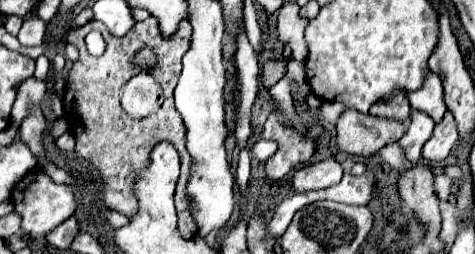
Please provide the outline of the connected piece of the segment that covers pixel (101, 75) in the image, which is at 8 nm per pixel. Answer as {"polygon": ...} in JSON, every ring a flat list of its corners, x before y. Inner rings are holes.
{"polygon":[[153,16,149,20,137,22,135,28,129,34,125,34,123,38,111,36,107,32,107,28,95,20,87,22,81,28,67,30,63,36,65,44,75,44,79,48,79,60,73,64,73,68,69,72,69,82,67,82,63,98,65,118,69,122,69,130,77,138,77,146,75,146,77,154,81,158,89,160,101,172,103,188,105,188,103,202,111,210,117,210,129,218,135,216,135,210,137,210,137,198,133,192,135,178,139,176,139,170,143,170,147,166,153,146,167,140,177,148,177,152,181,156,181,176,179,176,179,184,177,184,177,192,175,192,175,206,177,206,177,216,179,216,179,232,183,238,193,238,197,234,197,224,191,218,189,198,187,198,187,182,191,176,191,156,187,154,187,146,185,146,183,118,173,104,173,90,175,90,179,74,181,74,181,58,189,48,189,40,191,40,191,24,189,22,181,22,179,30,171,38,163,38,159,34,159,22,155,22],[91,30,99,30,105,38,107,48,105,48,103,56,87,54,85,36],[138,53,149,59,150,68,145,74,151,74,161,86,161,96,159,96,161,105,155,114,151,114,151,118,143,118,143,120,129,118,129,114,119,104,121,88,135,74,141,74,141,68,133,66,133,56]]}

